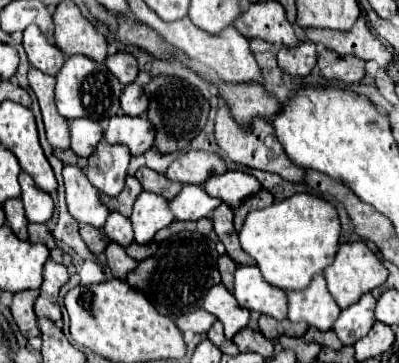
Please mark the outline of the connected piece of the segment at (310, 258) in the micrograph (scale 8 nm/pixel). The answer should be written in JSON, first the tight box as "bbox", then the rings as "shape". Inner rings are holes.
{"bbox":[239,194,339,290],"shape":[[[295,194],[283,202],[275,202],[247,216],[239,242],[243,250],[257,260],[263,278],[281,290],[303,290],[315,274],[333,264],[339,242],[337,210],[323,198],[311,194]]]}

